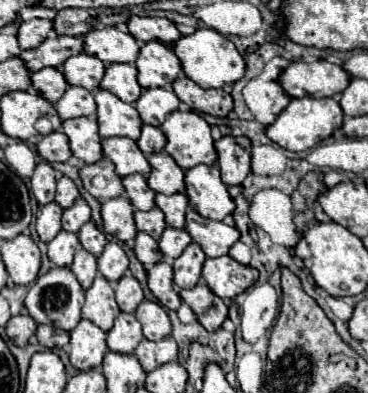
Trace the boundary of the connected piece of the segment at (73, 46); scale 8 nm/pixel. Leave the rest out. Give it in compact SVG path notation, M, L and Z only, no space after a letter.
M52 36L52 38L46 38L40 46L32 48L32 50L22 50L18 54L18 58L22 58L24 66L30 72L36 72L46 66L60 68L66 58L80 54L80 52L82 52L82 38Z

